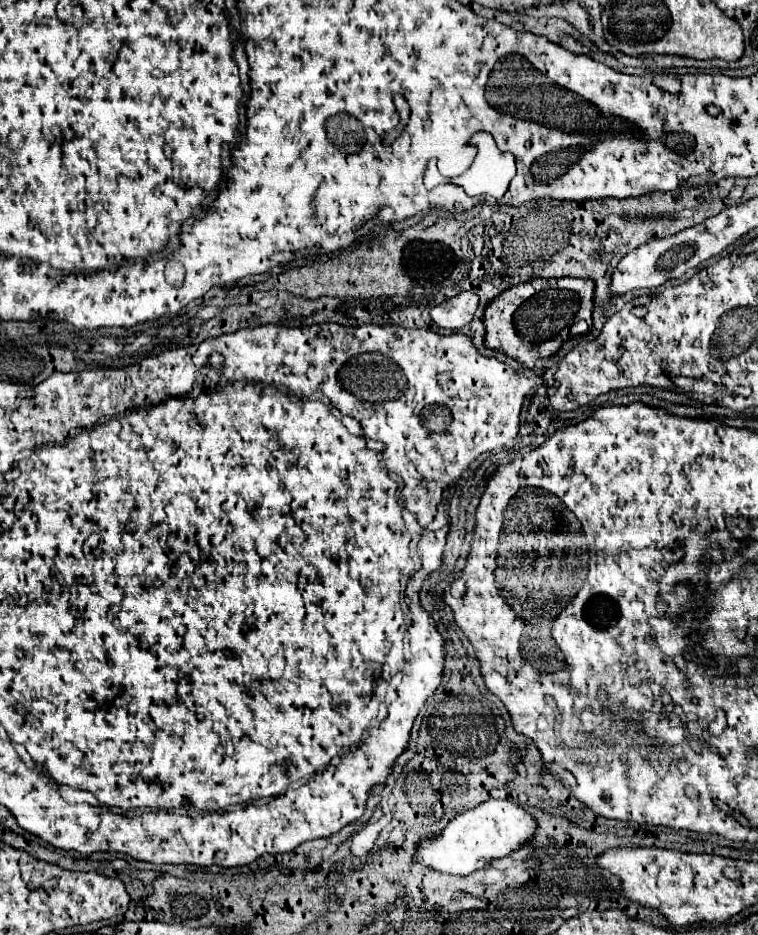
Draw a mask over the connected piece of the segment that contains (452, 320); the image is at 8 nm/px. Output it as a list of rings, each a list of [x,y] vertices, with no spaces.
[[[460,292],[458,296],[434,306],[430,310],[430,318],[438,328],[460,330],[474,318],[478,308],[478,296],[474,292]]]

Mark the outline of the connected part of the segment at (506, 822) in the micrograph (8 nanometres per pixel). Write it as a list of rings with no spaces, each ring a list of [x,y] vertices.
[[[488,800],[480,806],[466,810],[452,818],[440,834],[420,838],[416,848],[416,862],[444,874],[468,876],[478,868],[488,866],[492,860],[508,856],[512,850],[532,838],[536,830],[534,818],[510,800]]]

